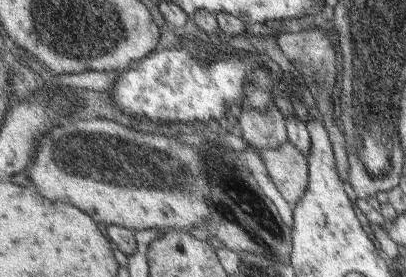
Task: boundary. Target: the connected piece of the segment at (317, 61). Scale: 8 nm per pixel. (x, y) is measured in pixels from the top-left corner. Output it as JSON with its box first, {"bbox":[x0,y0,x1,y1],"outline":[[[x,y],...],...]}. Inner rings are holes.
{"bbox":[275,28,349,181],"outline":[[[295,28],[290,30],[280,30],[275,33],[278,47],[284,54],[284,57],[295,67],[300,73],[304,82],[307,82],[307,89],[312,95],[318,111],[322,116],[322,123],[328,128],[329,135],[332,137],[334,155],[337,158],[337,170],[339,178],[342,181],[349,181],[349,161],[347,158],[347,149],[345,148],[345,133],[341,126],[340,119],[336,119],[332,110],[332,86],[334,85],[334,77],[336,77],[336,57],[328,43],[326,33],[321,30],[309,29],[308,31],[299,31]]]}

